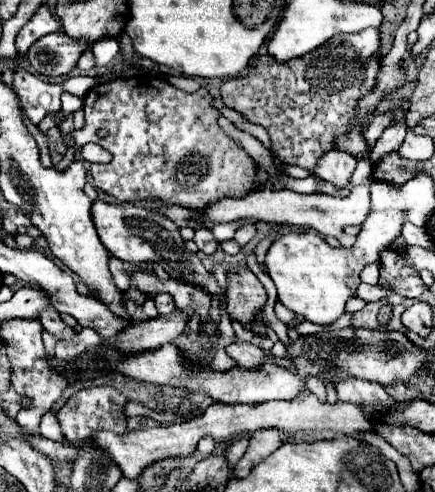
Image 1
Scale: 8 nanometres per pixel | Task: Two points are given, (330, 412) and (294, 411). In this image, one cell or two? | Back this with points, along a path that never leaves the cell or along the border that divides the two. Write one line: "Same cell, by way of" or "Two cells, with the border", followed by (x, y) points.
Same cell, by way of (312, 412)

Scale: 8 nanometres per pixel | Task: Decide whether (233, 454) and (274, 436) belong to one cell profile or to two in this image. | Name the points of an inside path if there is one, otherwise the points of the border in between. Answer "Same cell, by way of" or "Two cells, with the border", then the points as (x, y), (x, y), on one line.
Two cells, with the border (232, 471), (236, 467), (236, 463), (242, 459), (242, 455), (246, 453), (246, 449), (250, 445), (250, 439), (252, 439), (251, 435)

